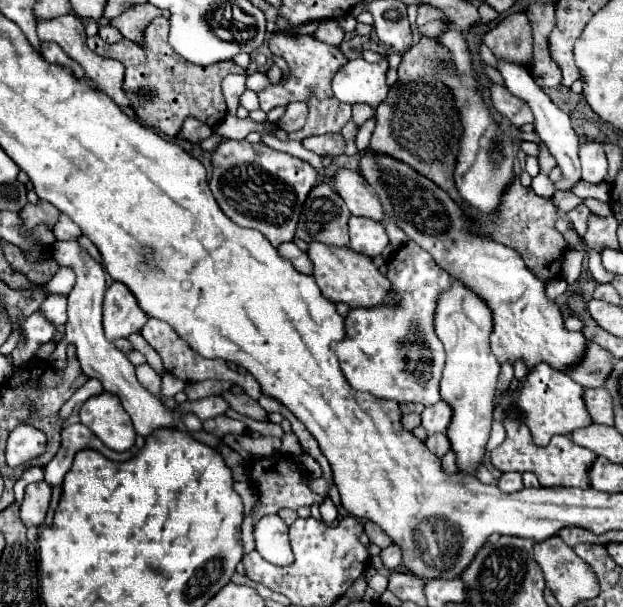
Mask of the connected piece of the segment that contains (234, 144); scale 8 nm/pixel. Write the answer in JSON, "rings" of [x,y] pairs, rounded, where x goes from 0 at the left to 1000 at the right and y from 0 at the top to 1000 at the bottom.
{"rings":[[[356,231],[337,264],[343,273],[337,313],[369,362],[382,372],[421,382],[437,405],[472,392],[482,343],[510,303],[510,287],[491,264],[443,250],[421,234],[401,237],[395,231]]]}

